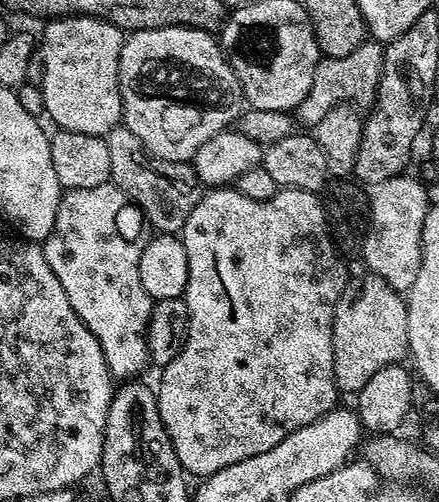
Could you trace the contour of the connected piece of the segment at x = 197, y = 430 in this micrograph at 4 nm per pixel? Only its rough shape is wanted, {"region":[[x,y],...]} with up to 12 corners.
{"region":[[206,191],[155,384],[186,473],[331,411],[322,201]]}

